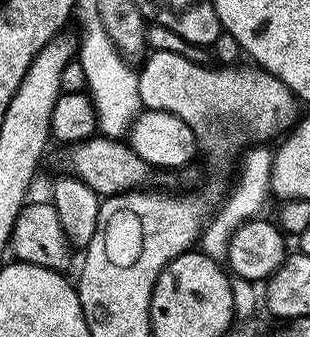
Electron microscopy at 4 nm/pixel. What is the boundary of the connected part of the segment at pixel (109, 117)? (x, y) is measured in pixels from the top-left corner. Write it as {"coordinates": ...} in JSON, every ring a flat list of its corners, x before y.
{"coordinates":[[92,24,85,30,85,35,79,42,80,73,83,75,87,93,92,99,96,114,96,129,104,137,120,139,128,135,133,119,139,113,139,99,137,97,136,69,132,70,130,63,111,44,107,32,99,24]]}

